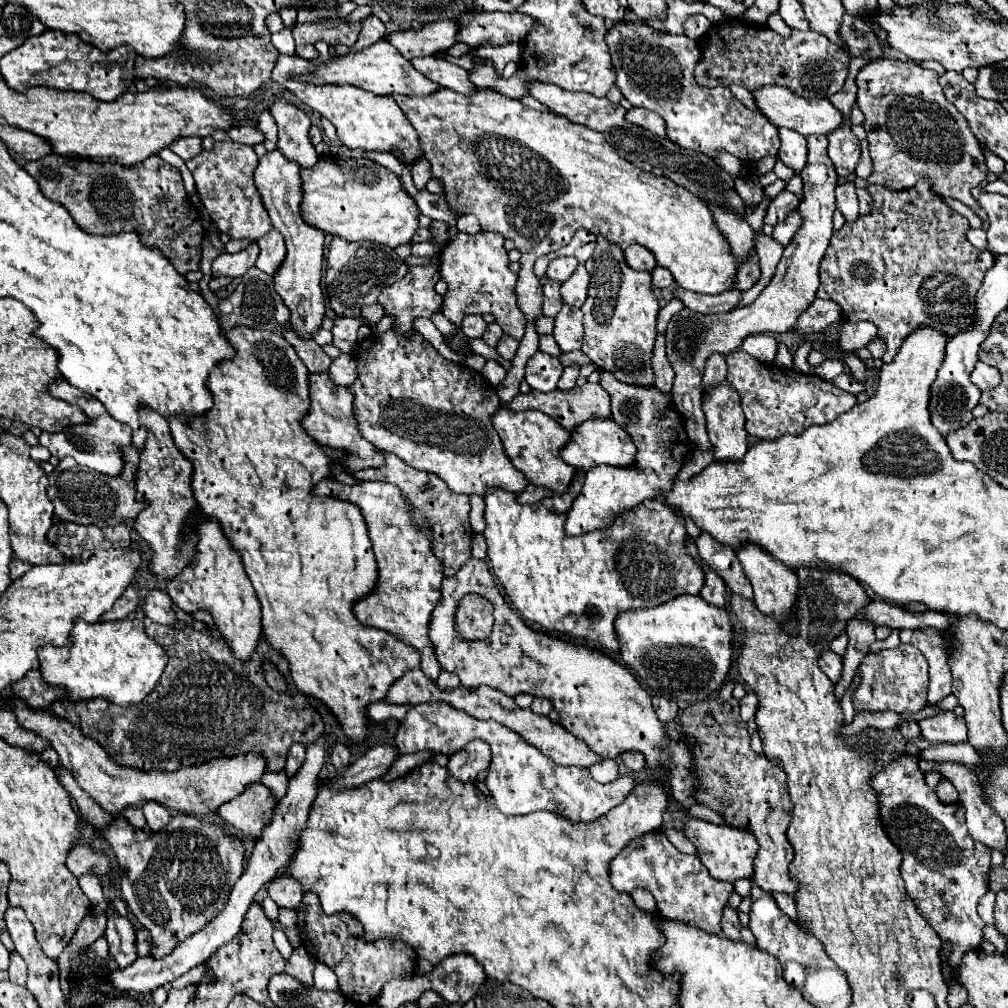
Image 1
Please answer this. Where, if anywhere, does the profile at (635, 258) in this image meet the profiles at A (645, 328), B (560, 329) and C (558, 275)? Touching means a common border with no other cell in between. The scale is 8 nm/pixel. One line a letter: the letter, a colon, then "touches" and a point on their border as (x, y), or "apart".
A: touches (632, 267)
B: apart
C: apart

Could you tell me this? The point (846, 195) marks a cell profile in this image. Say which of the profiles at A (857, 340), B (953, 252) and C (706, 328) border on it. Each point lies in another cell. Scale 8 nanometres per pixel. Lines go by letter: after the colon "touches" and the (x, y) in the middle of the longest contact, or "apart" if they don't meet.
A: apart
B: touches (853, 220)
C: touches (835, 194)

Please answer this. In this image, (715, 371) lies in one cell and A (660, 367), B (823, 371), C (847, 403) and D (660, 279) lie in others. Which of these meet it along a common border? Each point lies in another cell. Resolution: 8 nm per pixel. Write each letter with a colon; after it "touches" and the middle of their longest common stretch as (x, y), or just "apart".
A: apart
B: apart
C: touches (726, 368)
D: apart

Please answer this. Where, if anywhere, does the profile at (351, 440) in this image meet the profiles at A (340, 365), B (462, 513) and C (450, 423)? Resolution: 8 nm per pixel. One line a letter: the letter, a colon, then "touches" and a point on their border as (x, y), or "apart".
A: touches (335, 382)
B: touches (372, 467)
C: touches (358, 423)

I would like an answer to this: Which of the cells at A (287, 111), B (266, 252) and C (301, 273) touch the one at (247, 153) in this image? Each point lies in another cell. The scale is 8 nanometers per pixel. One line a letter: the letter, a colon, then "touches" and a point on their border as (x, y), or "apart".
A: apart
B: touches (265, 234)
C: touches (260, 194)

